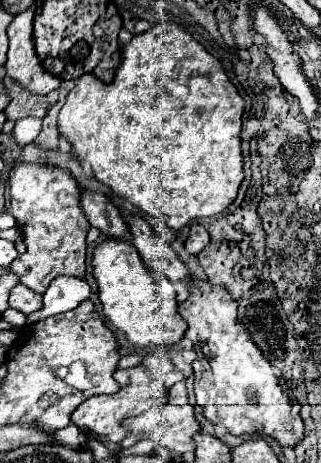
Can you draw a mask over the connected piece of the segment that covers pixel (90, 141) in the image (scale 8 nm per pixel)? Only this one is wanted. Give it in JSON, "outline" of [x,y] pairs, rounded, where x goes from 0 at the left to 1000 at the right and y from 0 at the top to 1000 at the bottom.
{"outline":[[[489,50],[464,58],[452,71],[414,76],[402,93],[383,97],[383,119],[377,119],[377,140],[364,145],[352,179],[321,179],[296,162],[265,158],[259,166],[240,171],[234,188],[215,197],[202,227],[190,231],[184,244],[184,287],[227,309],[227,322],[246,339],[277,348],[290,378],[340,400],[364,421],[389,425],[414,443],[427,443],[445,460],[470,464],[477,473],[526,486],[533,495],[570,495],[595,473],[620,469],[657,469],[688,456],[701,456],[738,425],[745,400],[757,391],[757,335],[751,335],[751,248],[757,248],[757,214],[738,201],[738,188],[713,175],[713,166],[695,153],[695,140],[639,110],[626,93],[614,93],[583,67],[570,67],[551,50]]]}

